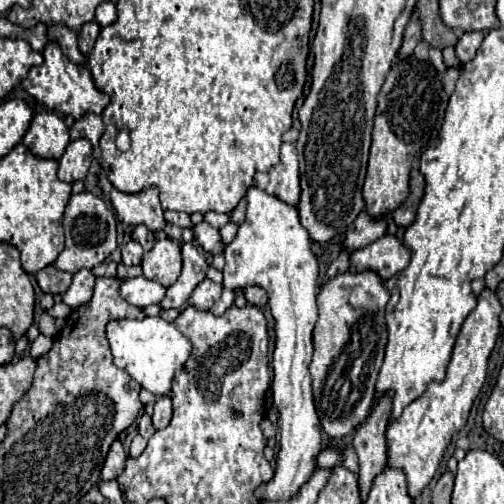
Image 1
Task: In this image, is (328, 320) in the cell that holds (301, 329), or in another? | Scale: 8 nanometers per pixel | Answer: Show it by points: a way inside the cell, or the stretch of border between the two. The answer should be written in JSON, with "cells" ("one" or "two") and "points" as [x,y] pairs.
{"cells":"two","points":[[321,282],[319,292],[317,295],[319,316],[313,331],[313,356],[312,361],[309,365],[311,383],[313,388],[314,404],[316,408]]}

